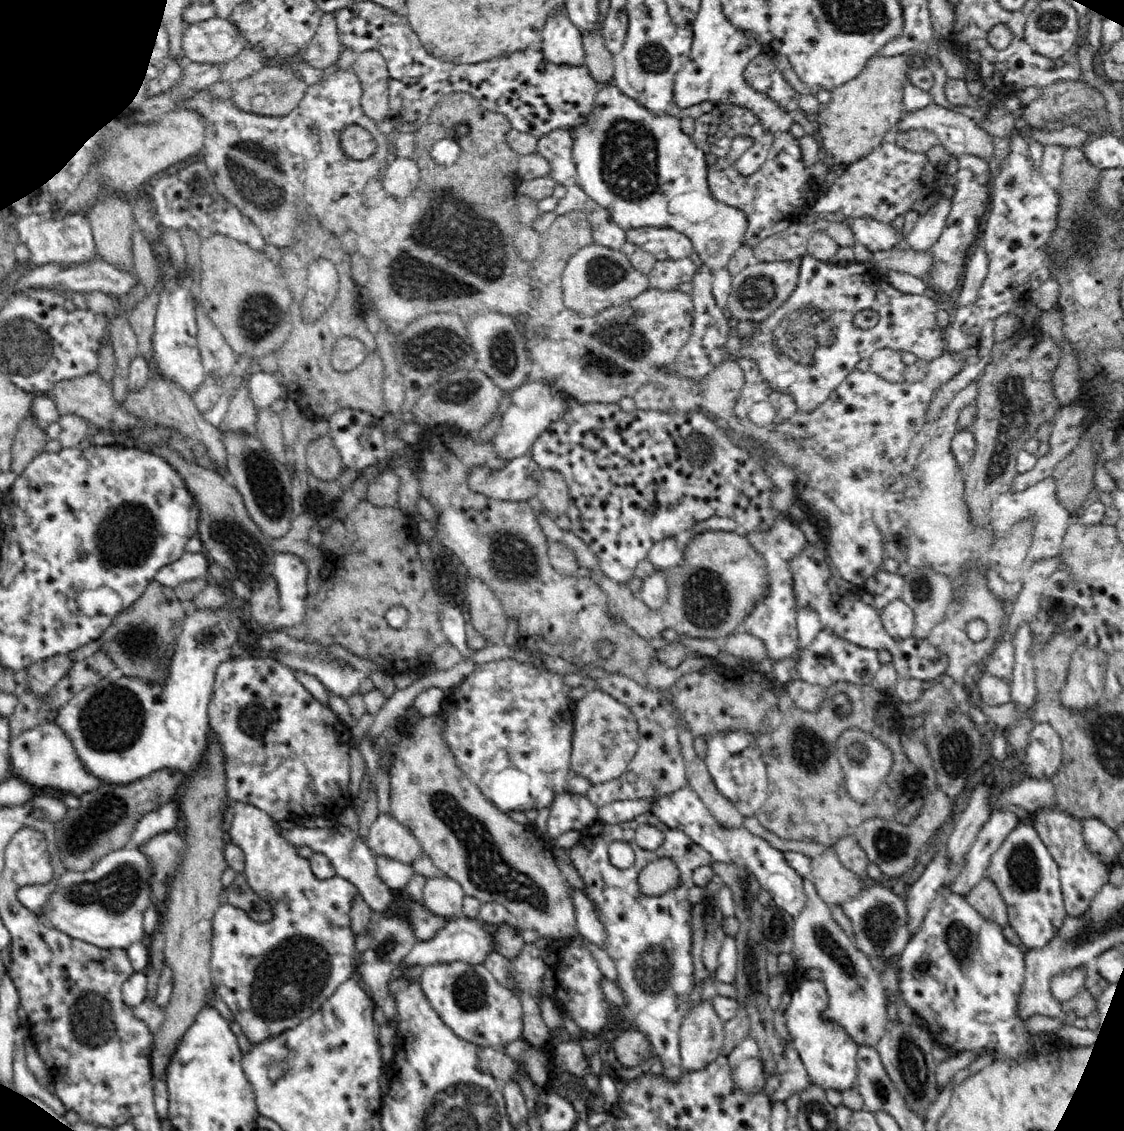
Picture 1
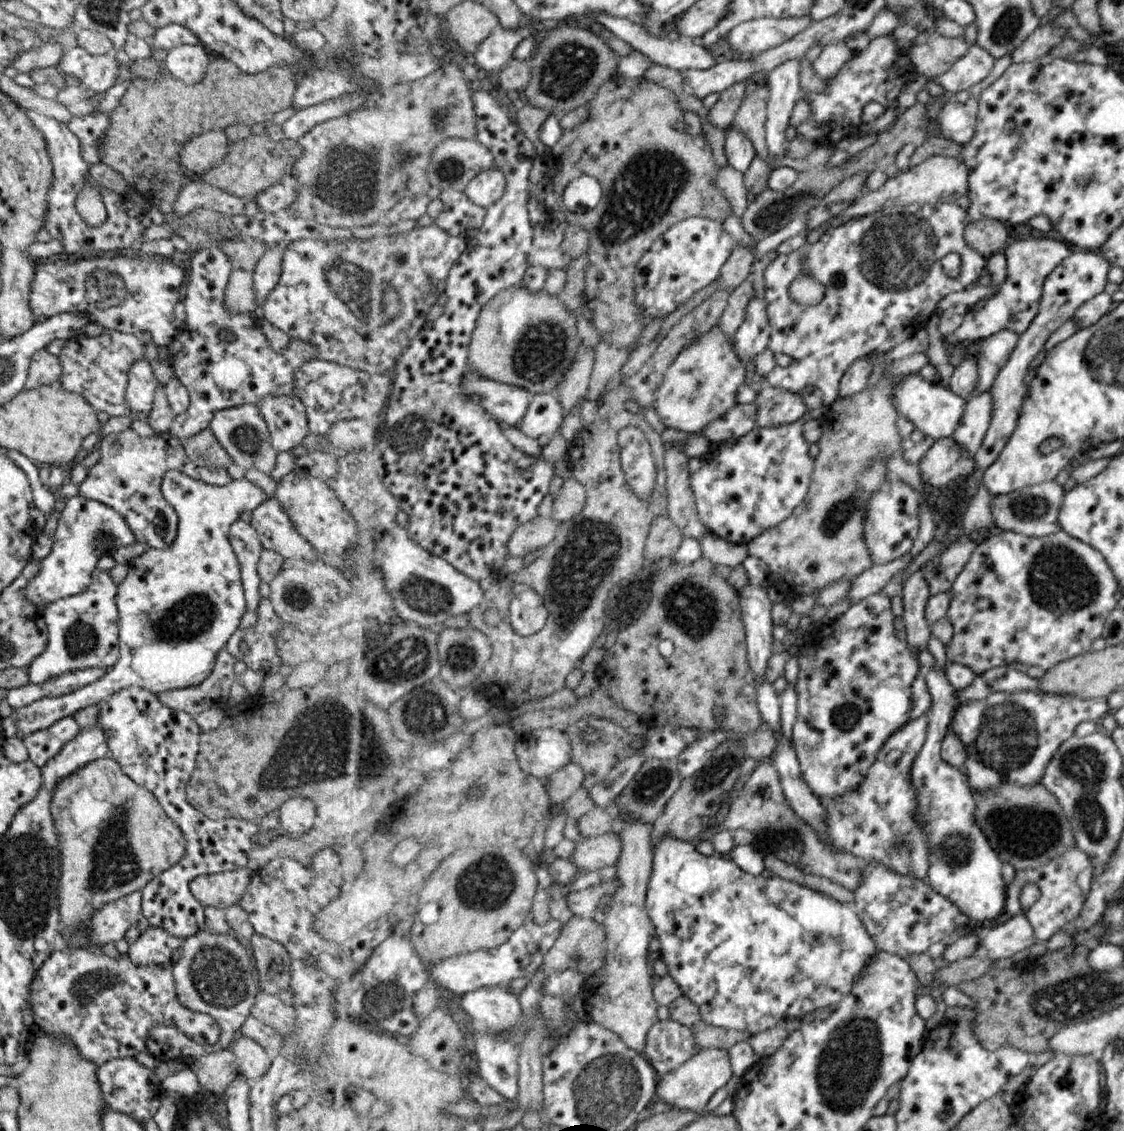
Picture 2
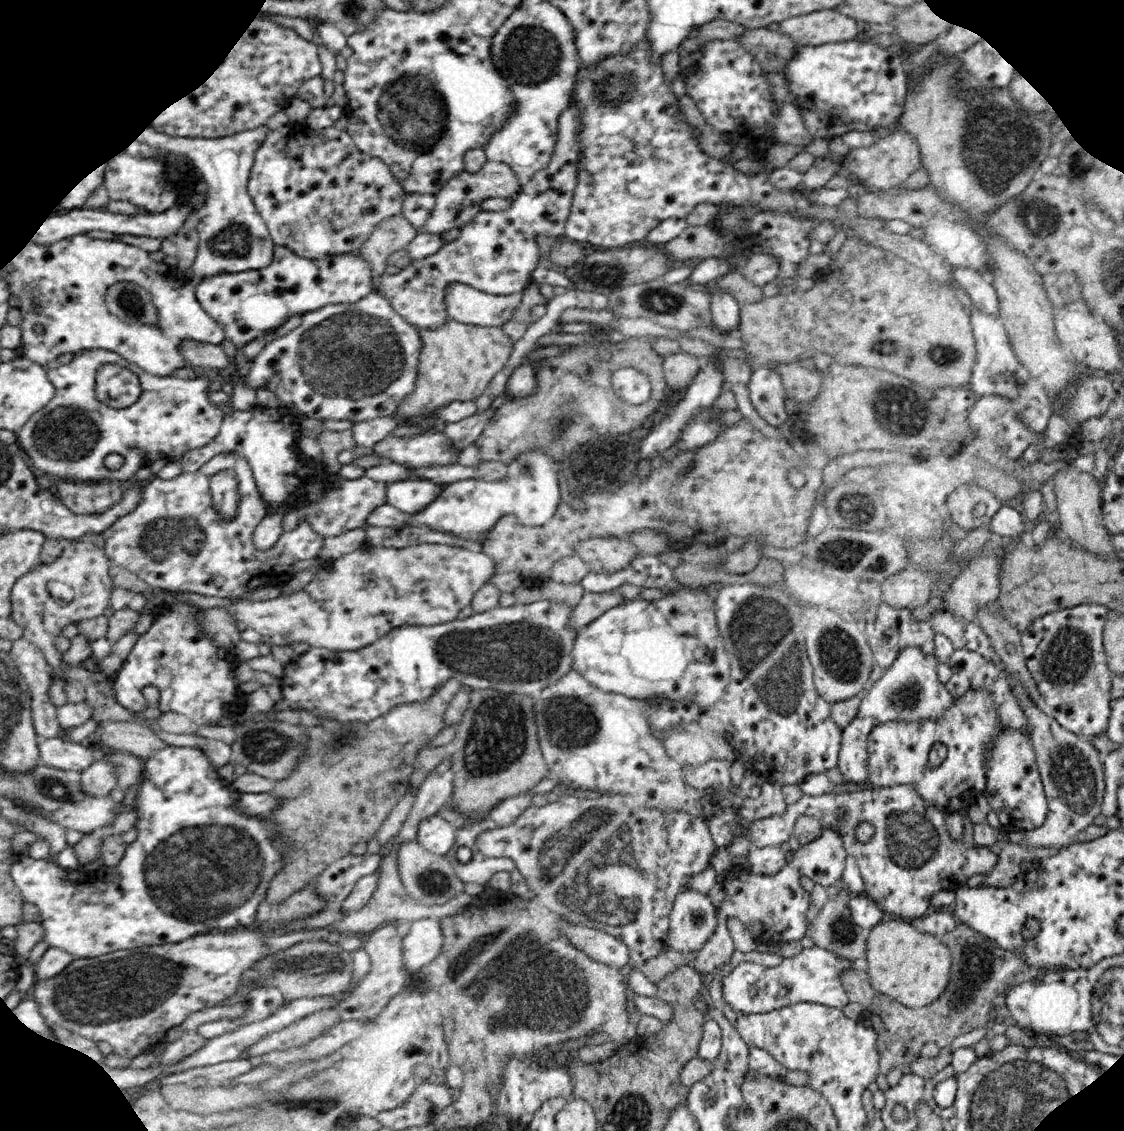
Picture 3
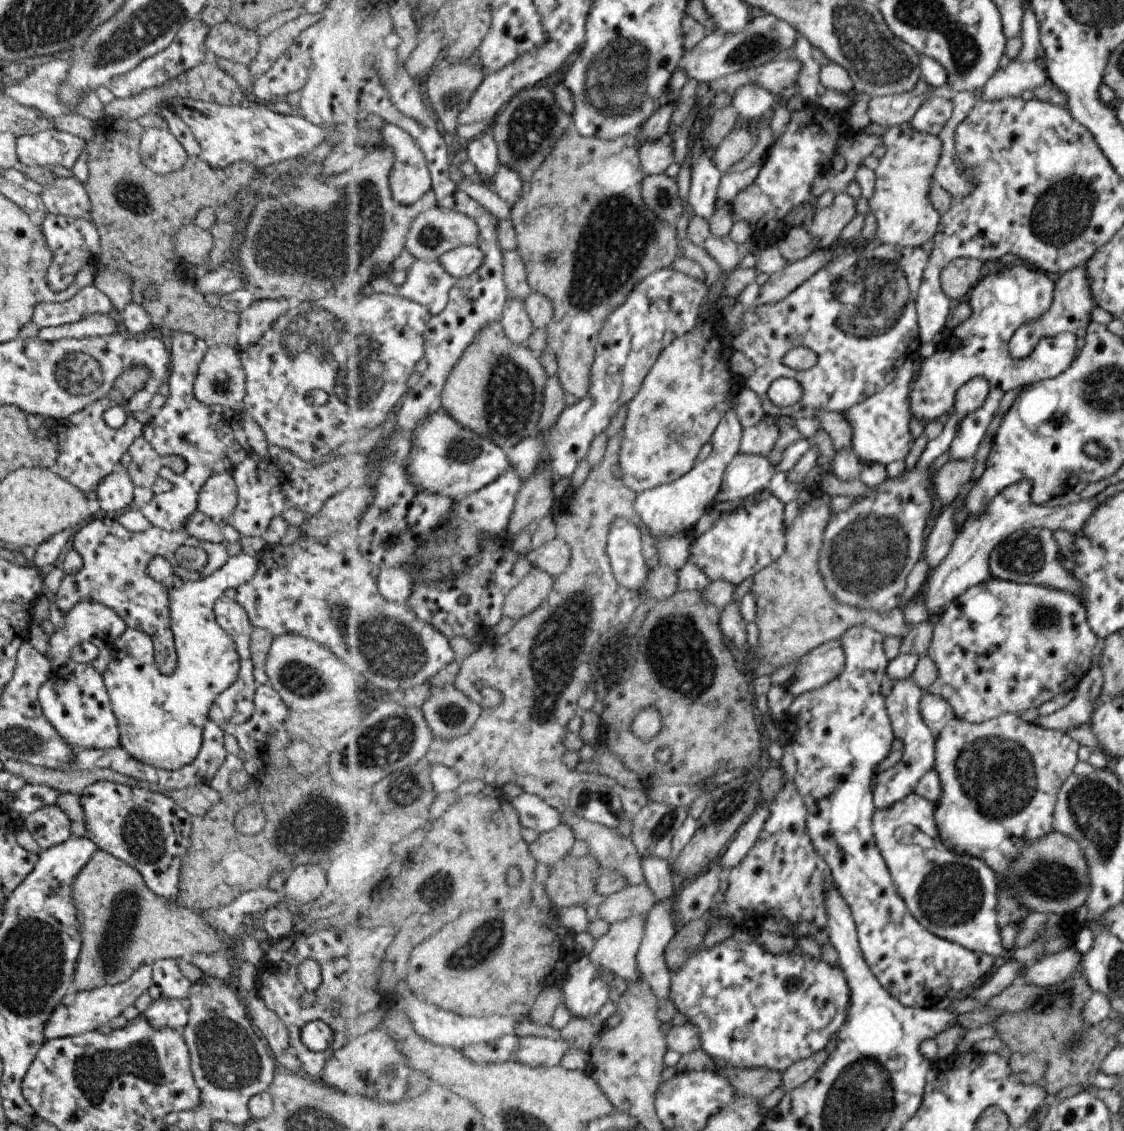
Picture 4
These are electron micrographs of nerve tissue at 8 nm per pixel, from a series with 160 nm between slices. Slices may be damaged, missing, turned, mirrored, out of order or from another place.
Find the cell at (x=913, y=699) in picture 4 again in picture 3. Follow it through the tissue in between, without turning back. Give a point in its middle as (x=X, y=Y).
(x=457, y=200)

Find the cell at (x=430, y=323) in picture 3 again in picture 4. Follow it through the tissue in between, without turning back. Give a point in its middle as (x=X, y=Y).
(x=843, y=732)

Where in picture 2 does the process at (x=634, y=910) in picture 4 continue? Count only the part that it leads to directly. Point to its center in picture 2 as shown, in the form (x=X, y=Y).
(x=592, y=855)

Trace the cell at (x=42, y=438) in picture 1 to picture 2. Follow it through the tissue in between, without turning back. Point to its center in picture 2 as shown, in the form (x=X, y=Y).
(x=709, y=1037)

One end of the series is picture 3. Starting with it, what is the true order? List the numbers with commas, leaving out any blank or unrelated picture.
3, 4, 2, 1

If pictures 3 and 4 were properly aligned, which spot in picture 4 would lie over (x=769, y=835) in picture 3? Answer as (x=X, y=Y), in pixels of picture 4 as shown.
(x=232, y=499)

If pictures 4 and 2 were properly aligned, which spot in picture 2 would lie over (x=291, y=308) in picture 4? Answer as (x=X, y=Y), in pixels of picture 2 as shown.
(x=318, y=234)

